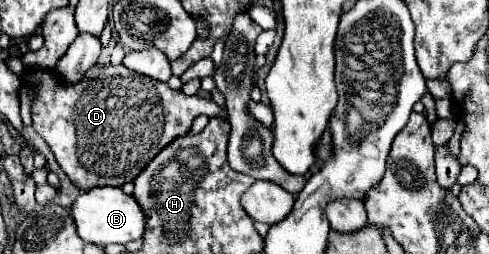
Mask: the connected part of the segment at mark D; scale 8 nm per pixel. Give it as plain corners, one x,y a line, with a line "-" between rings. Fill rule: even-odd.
107,65
91,67
87,71
87,77
83,77
79,85
71,85
71,89
57,89
59,85
55,85
55,73
49,71
31,73
31,69
25,69
23,75
29,87
37,93
37,99
33,103
33,127
55,153
59,167
81,191
103,185
121,187
127,181
133,181
141,173
141,169
147,167
151,157
155,157
155,153
163,149
163,145
171,143
175,137
191,129
191,123
197,115
207,117
225,115
217,103
201,99
197,95
187,97
183,91
175,91
167,83
137,73
133,73
133,81
125,77
113,77
111,67

